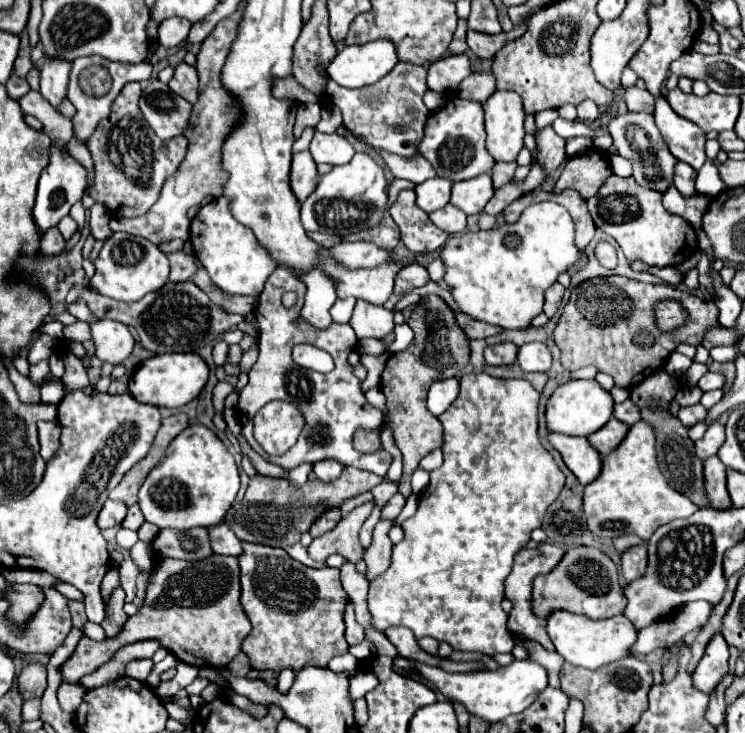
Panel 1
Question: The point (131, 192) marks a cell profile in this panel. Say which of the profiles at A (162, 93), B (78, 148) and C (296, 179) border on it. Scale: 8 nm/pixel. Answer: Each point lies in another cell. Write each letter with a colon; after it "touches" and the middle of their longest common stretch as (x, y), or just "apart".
A: touches (150, 125)
B: touches (93, 167)
C: apart

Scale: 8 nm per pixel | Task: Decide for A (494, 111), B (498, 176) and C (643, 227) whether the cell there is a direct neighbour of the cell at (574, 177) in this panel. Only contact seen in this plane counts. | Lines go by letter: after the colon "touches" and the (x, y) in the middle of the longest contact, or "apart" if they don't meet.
A: apart
B: apart
C: touches (600, 187)

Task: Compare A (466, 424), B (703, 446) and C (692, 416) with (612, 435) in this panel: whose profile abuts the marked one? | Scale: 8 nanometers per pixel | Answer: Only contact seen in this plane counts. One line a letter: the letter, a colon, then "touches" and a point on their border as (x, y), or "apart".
A: apart
B: apart
C: apart

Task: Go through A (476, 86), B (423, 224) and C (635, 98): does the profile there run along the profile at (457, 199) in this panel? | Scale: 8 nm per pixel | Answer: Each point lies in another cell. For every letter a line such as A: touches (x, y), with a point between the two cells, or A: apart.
A: apart
B: apart
C: apart

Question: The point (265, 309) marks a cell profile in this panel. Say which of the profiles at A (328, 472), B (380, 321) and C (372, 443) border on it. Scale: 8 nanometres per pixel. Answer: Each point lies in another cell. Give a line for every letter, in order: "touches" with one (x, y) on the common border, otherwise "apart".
A: touches (330, 457)
B: touches (354, 331)
C: touches (364, 431)

